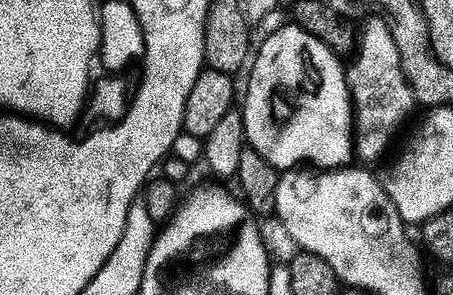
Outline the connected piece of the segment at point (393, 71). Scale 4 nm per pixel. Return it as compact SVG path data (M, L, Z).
M369 17L363 23L364 31L360 34L360 47L356 50L356 59L347 67L348 91L352 94L354 111L354 154L364 162L376 162L392 146L392 141L400 134L400 129L408 122L408 117L418 110L416 94L404 74L404 65L398 52L398 44L392 35L391 25L383 17Z

